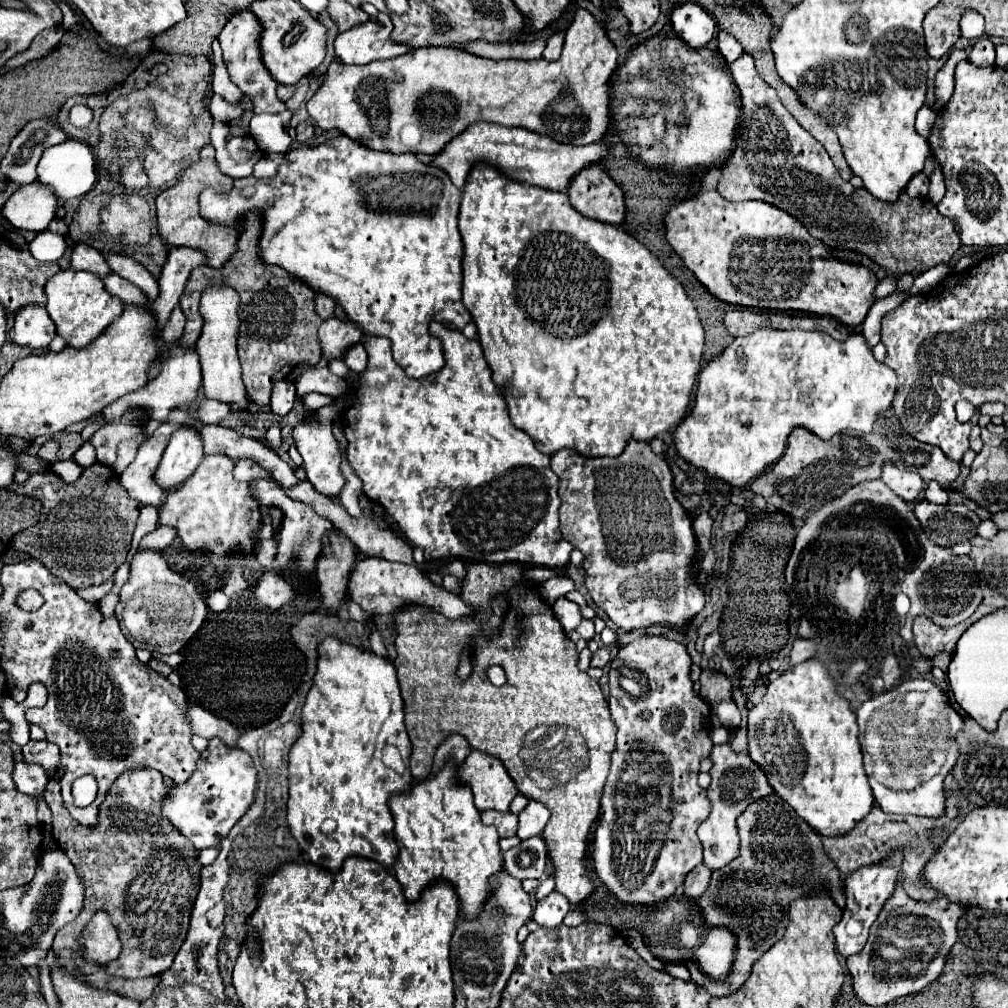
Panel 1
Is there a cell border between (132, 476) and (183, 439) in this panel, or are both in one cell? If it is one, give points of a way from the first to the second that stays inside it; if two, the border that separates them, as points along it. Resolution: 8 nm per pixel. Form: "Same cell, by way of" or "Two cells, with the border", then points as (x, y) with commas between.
Two cells, with the border (167, 493), (155, 483), (155, 471), (161, 462), (172, 434), (185, 426)

